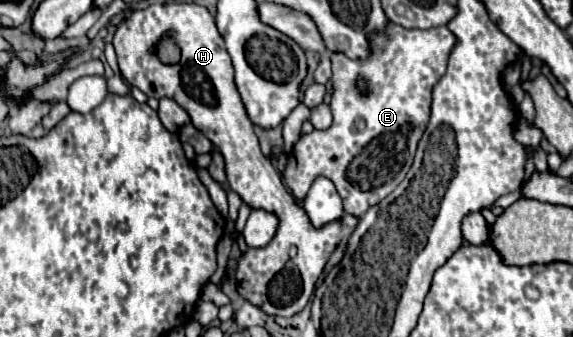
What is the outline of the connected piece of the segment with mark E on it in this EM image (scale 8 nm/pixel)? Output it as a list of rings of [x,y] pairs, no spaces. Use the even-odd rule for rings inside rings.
[[[387,21],[385,31],[367,33],[367,35],[369,35],[369,57],[349,59],[347,55],[331,53],[333,93],[329,107],[333,113],[333,123],[325,131],[313,129],[311,133],[301,135],[291,149],[287,167],[283,171],[283,179],[297,199],[305,199],[315,177],[319,175],[329,177],[343,199],[345,211],[355,217],[361,217],[369,207],[385,199],[407,175],[415,157],[417,143],[429,123],[431,91],[441,79],[441,75],[445,75],[447,59],[457,43],[457,37],[445,25],[421,31],[421,29],[397,27],[397,23]],[[357,81],[363,81],[365,87],[359,87]]]

